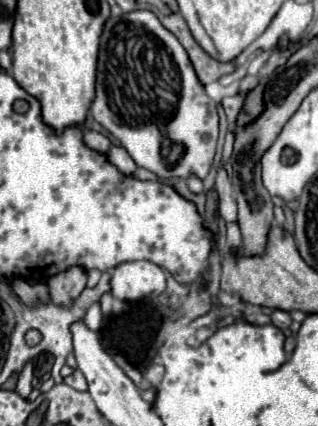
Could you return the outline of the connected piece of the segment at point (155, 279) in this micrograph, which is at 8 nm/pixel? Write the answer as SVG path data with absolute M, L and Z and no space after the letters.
M150 261L120 263L112 269L112 295L122 301L140 301L150 295L160 295L166 289L164 271Z

